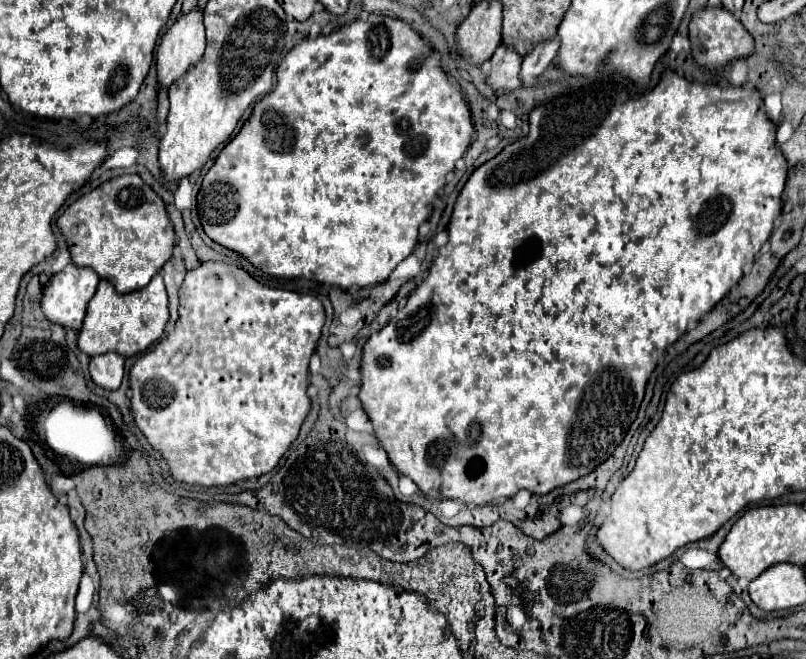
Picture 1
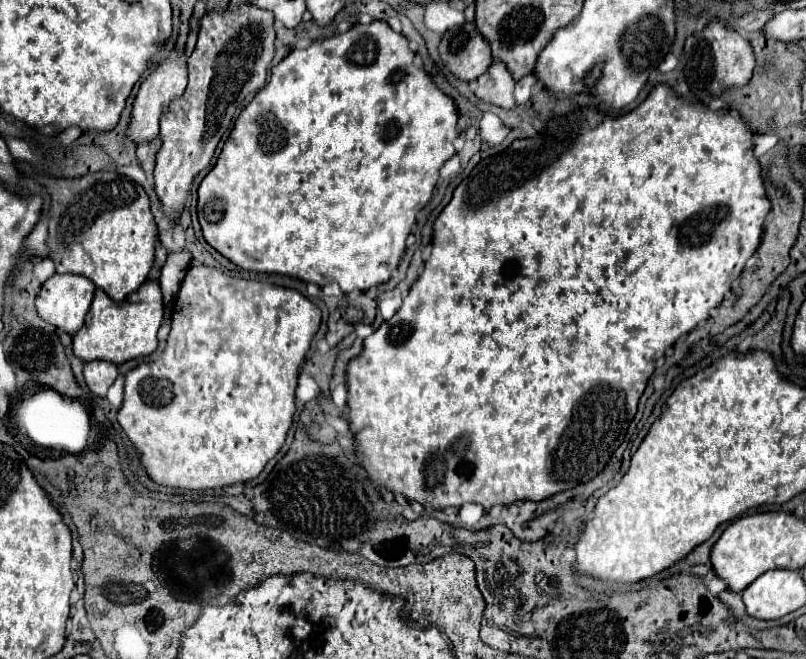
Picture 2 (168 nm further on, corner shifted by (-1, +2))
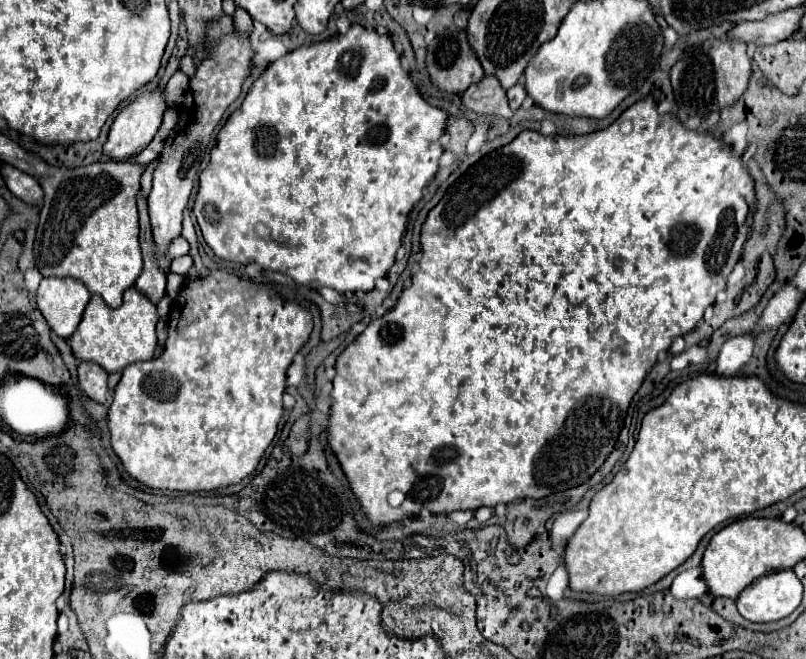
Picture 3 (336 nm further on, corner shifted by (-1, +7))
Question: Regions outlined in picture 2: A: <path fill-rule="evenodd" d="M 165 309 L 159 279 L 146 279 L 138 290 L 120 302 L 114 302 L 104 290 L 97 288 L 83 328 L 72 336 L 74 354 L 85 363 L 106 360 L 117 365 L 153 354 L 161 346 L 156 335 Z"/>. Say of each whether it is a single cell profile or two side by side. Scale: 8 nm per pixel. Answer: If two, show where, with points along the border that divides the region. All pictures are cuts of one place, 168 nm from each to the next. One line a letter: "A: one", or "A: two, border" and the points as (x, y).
A: one

